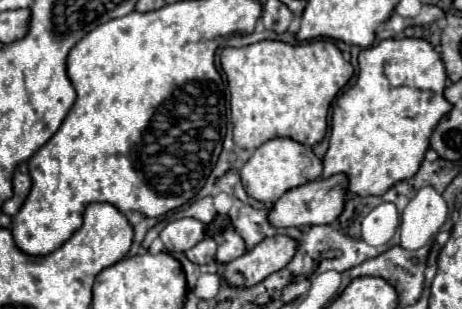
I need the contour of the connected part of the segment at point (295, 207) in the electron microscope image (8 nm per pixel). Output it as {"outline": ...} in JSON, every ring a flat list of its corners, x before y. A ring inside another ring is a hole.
{"outline":[[339,173,339,175,331,175,327,179,317,179,317,181,301,185,301,187,289,189,273,205,273,209,269,213,269,223,273,223,275,227,301,227,301,225,327,225,327,223,333,223,345,207,347,185,349,185,347,175]]}

